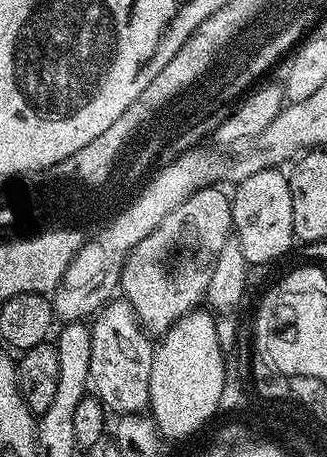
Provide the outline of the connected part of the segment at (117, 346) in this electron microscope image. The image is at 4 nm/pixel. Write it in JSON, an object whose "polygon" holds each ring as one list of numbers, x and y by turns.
{"polygon":[[123,298,113,299,96,313,91,321,90,381,91,391,109,413,140,414,149,407,150,370,153,341,145,332,134,310]]}

